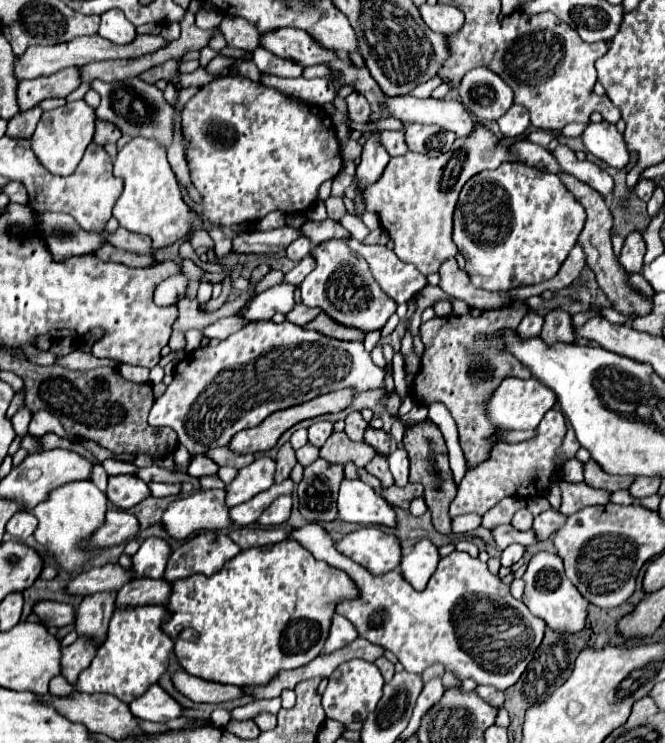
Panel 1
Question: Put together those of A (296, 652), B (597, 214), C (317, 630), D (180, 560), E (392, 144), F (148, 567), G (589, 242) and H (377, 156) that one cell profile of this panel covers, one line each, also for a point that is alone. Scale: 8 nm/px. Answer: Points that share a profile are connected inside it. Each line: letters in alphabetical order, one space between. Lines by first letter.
A C
B G
D
E
F
H

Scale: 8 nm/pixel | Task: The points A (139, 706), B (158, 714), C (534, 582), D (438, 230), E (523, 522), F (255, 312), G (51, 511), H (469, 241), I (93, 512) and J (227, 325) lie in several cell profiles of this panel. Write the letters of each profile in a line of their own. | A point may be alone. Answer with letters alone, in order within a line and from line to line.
A B
C
D
E
F
G I
H
J

